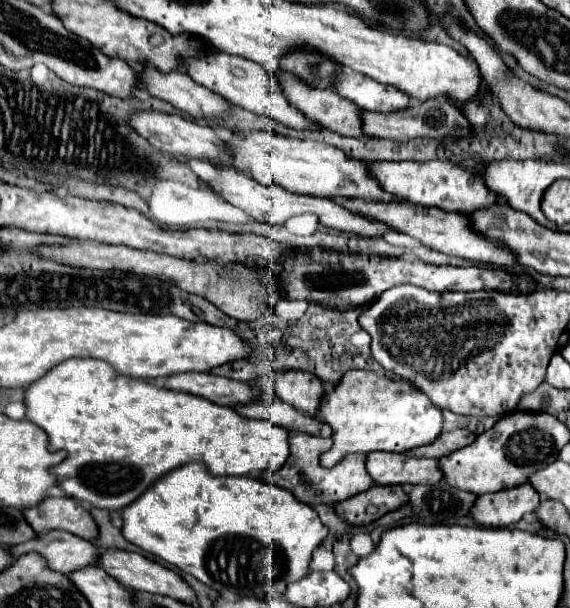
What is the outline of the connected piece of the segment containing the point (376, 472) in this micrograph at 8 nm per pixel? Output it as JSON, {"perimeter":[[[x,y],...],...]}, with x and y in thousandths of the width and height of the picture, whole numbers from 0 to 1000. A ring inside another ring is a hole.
{"perimeter":[[[651,743],[640,770],[661,796],[767,796],[774,773],[760,753],[728,753],[721,747]]]}

